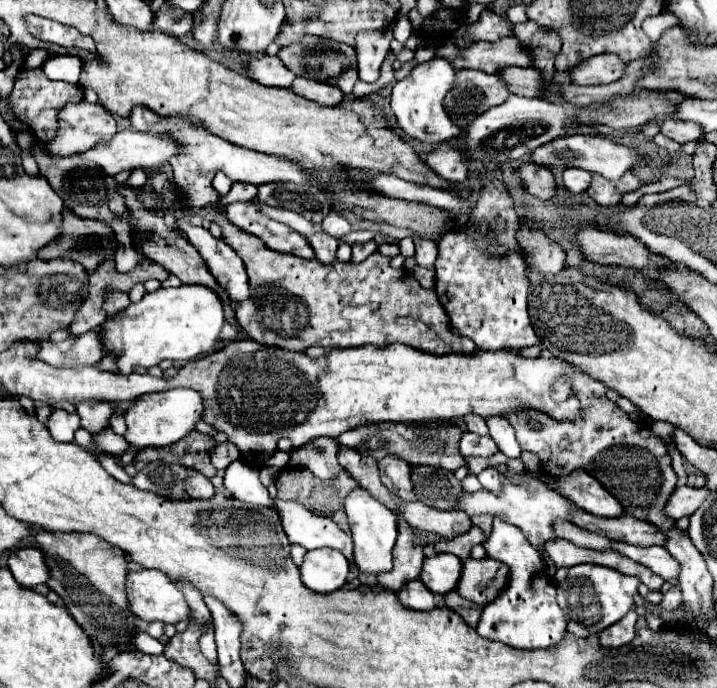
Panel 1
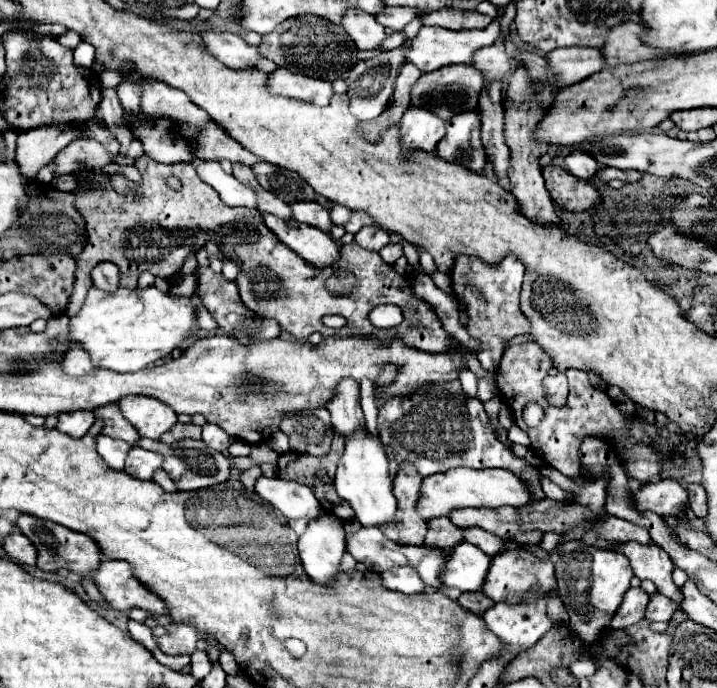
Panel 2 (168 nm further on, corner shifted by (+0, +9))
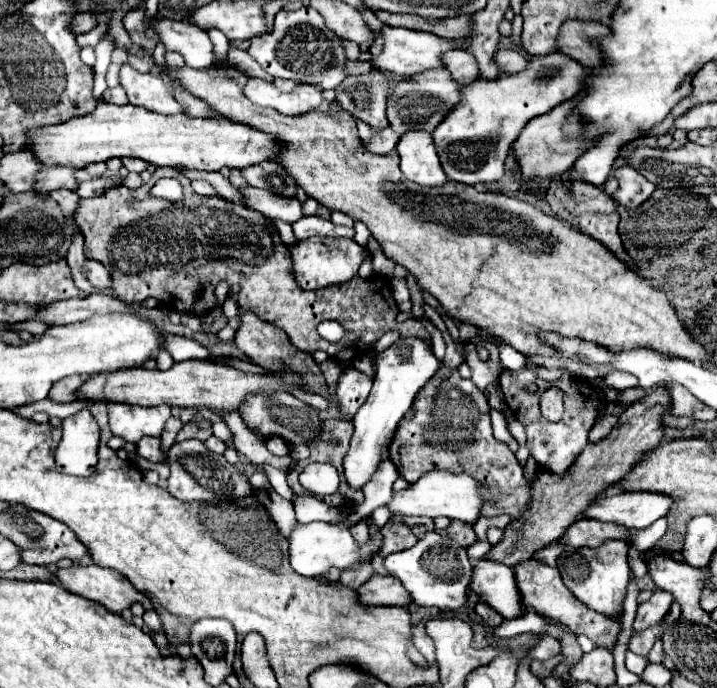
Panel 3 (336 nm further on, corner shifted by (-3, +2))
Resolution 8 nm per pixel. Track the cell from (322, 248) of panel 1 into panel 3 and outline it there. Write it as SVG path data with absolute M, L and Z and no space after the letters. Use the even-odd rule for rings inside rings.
M252 186L240 188L238 192L246 200L246 206L262 212L268 218L278 218L278 220L284 220L288 224L294 224L296 220L302 218L302 206L300 206L300 202L296 198L276 196L272 192L252 188Z

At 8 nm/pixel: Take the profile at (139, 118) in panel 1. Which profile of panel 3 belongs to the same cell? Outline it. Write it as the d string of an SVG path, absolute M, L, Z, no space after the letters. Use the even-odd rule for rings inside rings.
M116 86L116 88L108 88L102 96L102 100L106 102L112 102L112 104L128 104L128 96L124 92L122 86Z

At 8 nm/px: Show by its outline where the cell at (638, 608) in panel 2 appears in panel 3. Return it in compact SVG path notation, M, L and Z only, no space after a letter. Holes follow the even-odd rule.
M654 590L652 598L638 606L636 620L634 620L634 632L642 632L642 630L658 624L658 620L662 620L662 616L666 616L666 612L670 612L672 600L674 598L670 596L670 592Z

